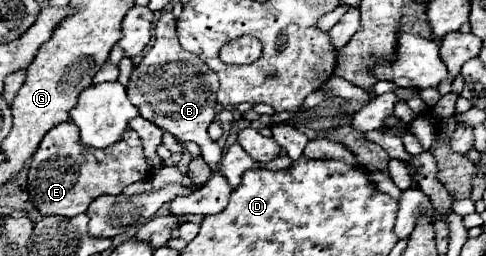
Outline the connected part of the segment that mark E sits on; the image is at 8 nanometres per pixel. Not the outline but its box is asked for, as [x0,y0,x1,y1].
[27,121,151,217]

